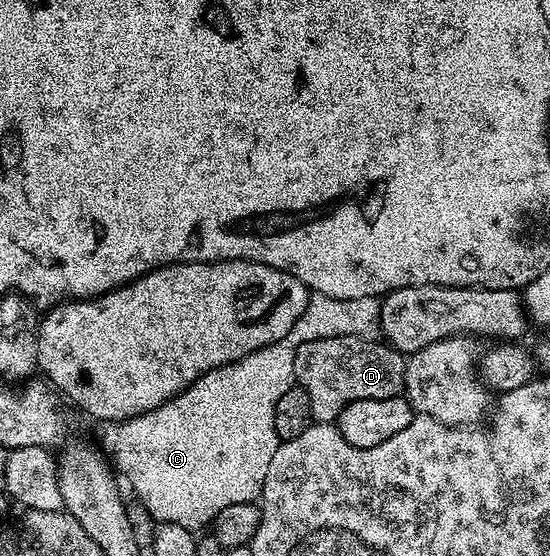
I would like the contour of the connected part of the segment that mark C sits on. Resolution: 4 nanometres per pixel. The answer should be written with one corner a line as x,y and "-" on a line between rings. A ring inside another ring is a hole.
320,293
308,296
301,319
293,323
293,331
289,331
285,339
277,339
277,343
261,347
233,363
201,375
189,388
153,411
118,422
111,437
110,456
114,468
120,474
123,472
128,483
135,488
148,515
165,525
180,525
199,531
202,525
210,526
215,516
225,511
225,507
233,507
233,503
258,502
263,492
265,471
269,471
273,451
277,451
280,443
273,427
273,411
277,407
277,399
281,399
281,395
293,387
297,347
317,339
374,334
379,324
380,302
378,297
333,299

